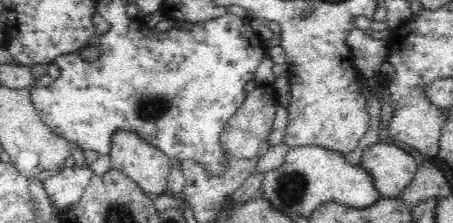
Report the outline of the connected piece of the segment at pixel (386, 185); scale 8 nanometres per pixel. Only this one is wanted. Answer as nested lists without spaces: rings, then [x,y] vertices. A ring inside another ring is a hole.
[[[379,141],[362,148],[362,170],[372,176],[379,199],[396,198],[414,179],[419,166],[407,148]]]

